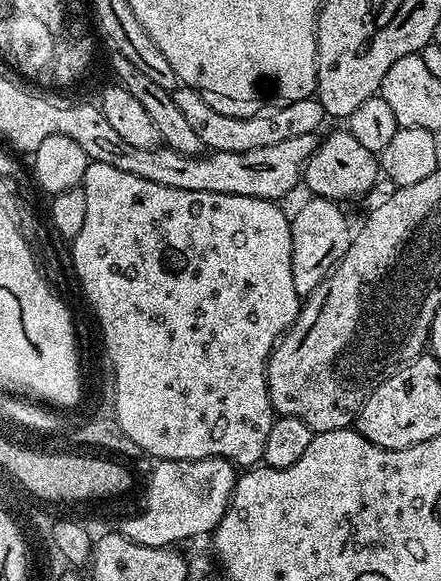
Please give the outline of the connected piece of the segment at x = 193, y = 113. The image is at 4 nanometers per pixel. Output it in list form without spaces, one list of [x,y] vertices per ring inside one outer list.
[[[181,85],[171,91],[171,96],[184,119],[190,123],[190,128],[197,134],[198,140],[202,140],[209,151],[250,152],[250,148],[267,148],[269,144],[278,144],[281,140],[294,140],[294,136],[316,134],[319,126],[326,122],[324,109],[316,96],[286,102],[277,105],[277,110],[264,110],[261,114],[248,114],[245,118],[235,118],[232,114],[215,110],[201,91],[190,86]]]

